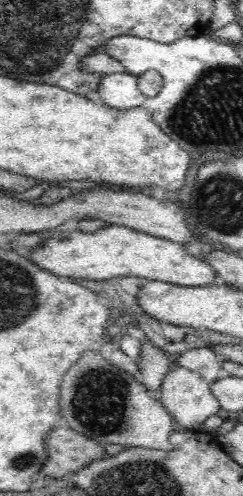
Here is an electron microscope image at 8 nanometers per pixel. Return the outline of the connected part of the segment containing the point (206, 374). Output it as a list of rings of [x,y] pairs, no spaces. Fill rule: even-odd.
[[[208,346],[196,347],[186,353],[182,353],[176,364],[178,364],[177,367],[200,374],[200,377],[208,385],[212,385],[222,376],[222,364],[217,362],[216,356]]]

